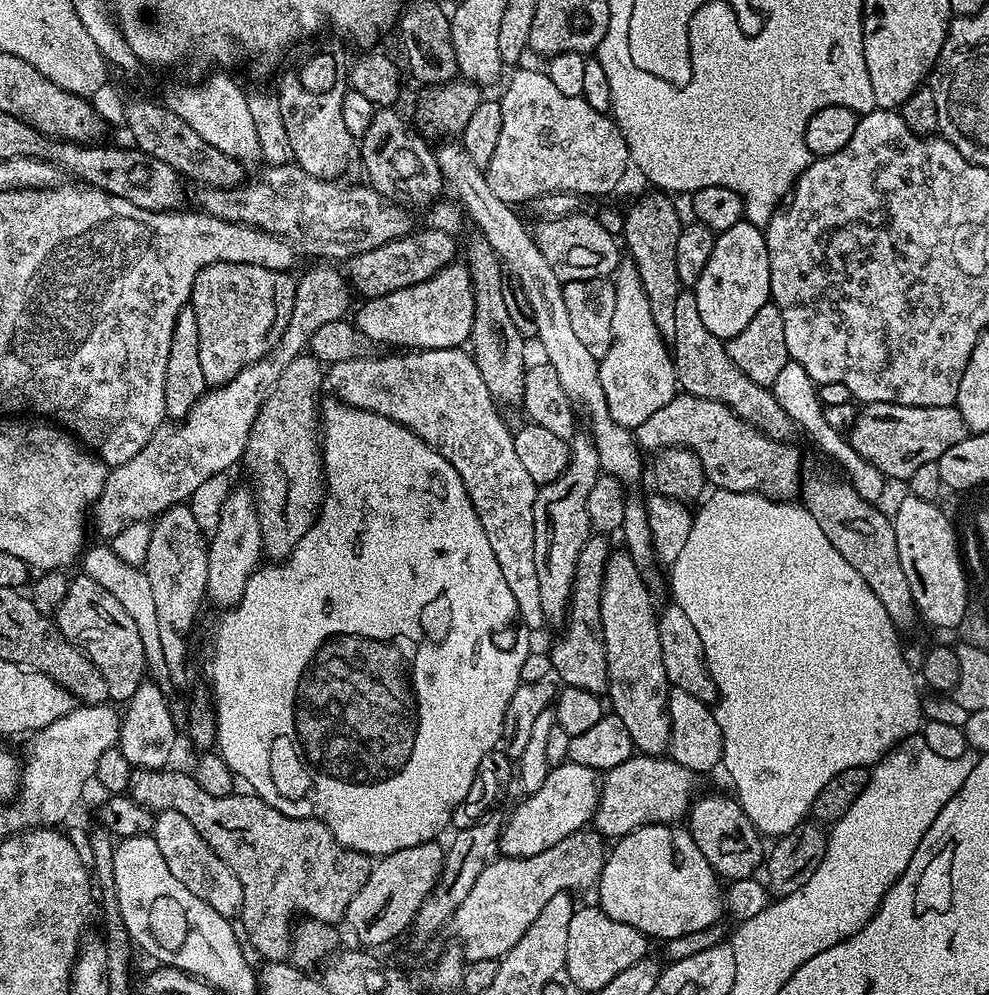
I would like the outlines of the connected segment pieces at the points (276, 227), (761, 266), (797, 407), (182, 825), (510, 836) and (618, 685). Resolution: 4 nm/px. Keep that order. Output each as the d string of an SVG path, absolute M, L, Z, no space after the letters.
M295 163L273 164L263 170L265 172L253 184L243 182L235 188L205 187L201 191L199 207L208 215L217 216L226 222L245 224L269 232L272 236L279 236L299 249L303 255L305 252L308 256L325 256L328 259L325 261L328 262L347 262L351 256L374 250L383 243L407 236L413 231L414 226L408 221L407 214L399 208L401 205L381 196L372 187L347 188L349 185L344 182L318 180L306 174L306 170L297 168Z
M742 219L730 226L730 230L719 233L714 242L714 251L710 254L710 262L706 262L706 270L702 270L702 278L698 278L694 291L698 298L698 314L710 334L727 342L734 338L734 334L740 333L750 323L750 318L754 318L754 314L758 314L758 310L762 310L762 306L769 303L772 294L768 243L761 225Z
M789 362L786 366L782 366L782 371L778 373L778 378L773 382L771 390L778 406L782 406L782 410L786 410L786 414L792 420L793 425L799 431L801 428L822 451L828 454L830 459L837 460L840 463L841 470L848 475L845 477L847 483L852 485L852 489L863 500L880 502L880 499L884 496L886 477L873 464L867 464L854 450L852 444L848 443L841 433L835 432L830 426L830 422L826 422L824 417L825 405L820 403L818 385L810 378L810 374L806 374L806 370L802 370L802 366Z
M161 812L156 816L156 824L150 834L158 842L158 850L162 850L162 858L166 858L170 874L174 874L174 878L178 878L178 882L182 882L182 886L186 886L190 894L198 894L198 898L202 898L206 906L214 906L214 910L218 910L218 914L223 916L232 918L239 913L242 906L242 886L234 870L230 870L230 866L226 866L226 862L222 862L222 858L218 858L214 850L210 850L202 834L198 834L198 830L190 826L187 818L182 818L182 814L177 812Z
M571 762L557 764L549 771L546 782L542 782L538 790L527 793L523 799L513 810L512 816L510 812L500 831L498 848L504 856L530 858L562 842L562 838L581 831L587 825L584 823L595 817L596 803L600 801L598 773Z
M622 548L611 551L604 564L603 589L600 591L600 626L603 630L604 661L607 664L606 698L613 712L621 719L630 733L633 747L648 756L663 755L670 738L670 716L668 708L668 689L666 670L662 661L662 646L659 645L658 616L652 604L650 592L642 578L643 571L633 562L633 558Z

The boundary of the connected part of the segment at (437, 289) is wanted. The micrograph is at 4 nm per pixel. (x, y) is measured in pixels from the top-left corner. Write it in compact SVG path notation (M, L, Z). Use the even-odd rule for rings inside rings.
M453 262L436 276L373 300L365 299L356 312L354 327L365 341L389 344L392 350L459 348L469 343L474 322L474 294L465 265Z

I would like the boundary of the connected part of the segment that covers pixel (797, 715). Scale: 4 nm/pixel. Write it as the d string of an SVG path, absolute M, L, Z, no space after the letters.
M716 490L711 494L712 497L709 495L699 505L700 512L698 508L693 515L686 546L682 546L682 554L678 554L678 558L670 565L671 599L682 606L682 610L686 610L686 618L690 618L694 630L698 630L698 638L704 647L704 662L716 684L714 711L718 730L722 730L722 768L723 771L728 771L728 776L736 787L735 799L739 800L741 810L761 834L779 838L805 823L806 817L811 813L814 798L818 798L822 786L826 786L830 778L842 774L842 770L875 765L876 761L892 751L900 741L921 731L922 692L916 689L917 673L913 665L912 668L908 665L908 660L900 649L901 633L890 614L886 614L886 606L882 606L874 590L870 590L870 586L862 582L862 574L858 574L858 570L854 570L854 566L850 566L850 562L846 562L846 558L842 558L842 554L834 550L834 546L830 546L830 538L822 534L818 522L814 522L814 514L806 511L803 503L771 500L753 492Z

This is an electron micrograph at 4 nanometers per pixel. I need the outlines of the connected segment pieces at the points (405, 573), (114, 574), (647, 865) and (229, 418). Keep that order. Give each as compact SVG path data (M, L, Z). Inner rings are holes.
M335 398L329 401L322 408L326 495L320 505L318 527L310 538L298 542L286 562L253 572L240 601L221 615L224 617L216 628L207 683L216 709L215 747L233 773L282 814L299 820L320 820L342 846L379 858L436 840L439 832L449 827L454 806L466 798L482 758L501 743L506 706L510 706L510 698L522 682L522 662L526 662L530 645L516 638L508 648L499 648L493 640L496 633L505 631L507 624L517 619L514 594L510 594L510 586L502 578L498 558L490 550L490 538L486 538L486 530L482 530L482 522L454 466L403 424ZM328 551L332 551L332 564L312 564Z
M100 542L97 548L89 547L83 553L82 564L84 560L83 575L94 578L102 590L110 590L114 598L118 598L118 603L122 605L122 610L134 618L134 626L138 626L138 638L142 638L144 647L144 662L149 673L162 678L168 676L168 667L166 658L162 655L162 637L158 635L158 614L154 606L154 593L150 591L150 582L144 577L143 571L132 564L122 562L114 554L112 548L104 542Z
M647 824L630 834L619 837L611 845L600 872L598 889L600 900L598 907L614 922L626 922L626 926L634 926L642 935L667 942L682 934L694 934L694 930L706 930L717 923L725 907L722 895L722 880L715 870L706 862L702 850L688 833L687 827L671 824Z
M336 266L324 267L328 268L316 268L297 279L292 317L274 348L224 384L209 387L179 422L161 424L130 462L122 462L109 471L102 494L90 509L91 527L92 524L96 527L100 538L117 536L126 524L149 521L173 504L185 503L206 478L228 472L235 464L237 467L254 418L274 382L278 382L278 374L307 349L318 322L325 324L345 315L350 297L345 273L341 269L339 272Z

